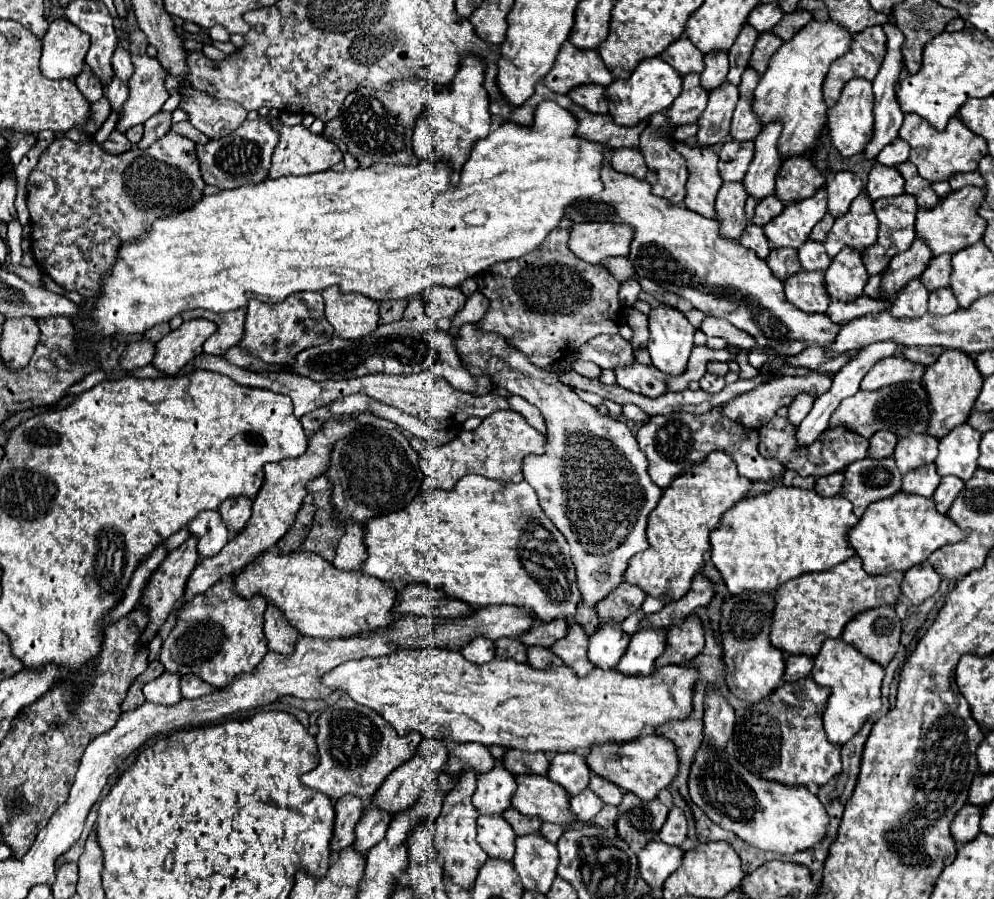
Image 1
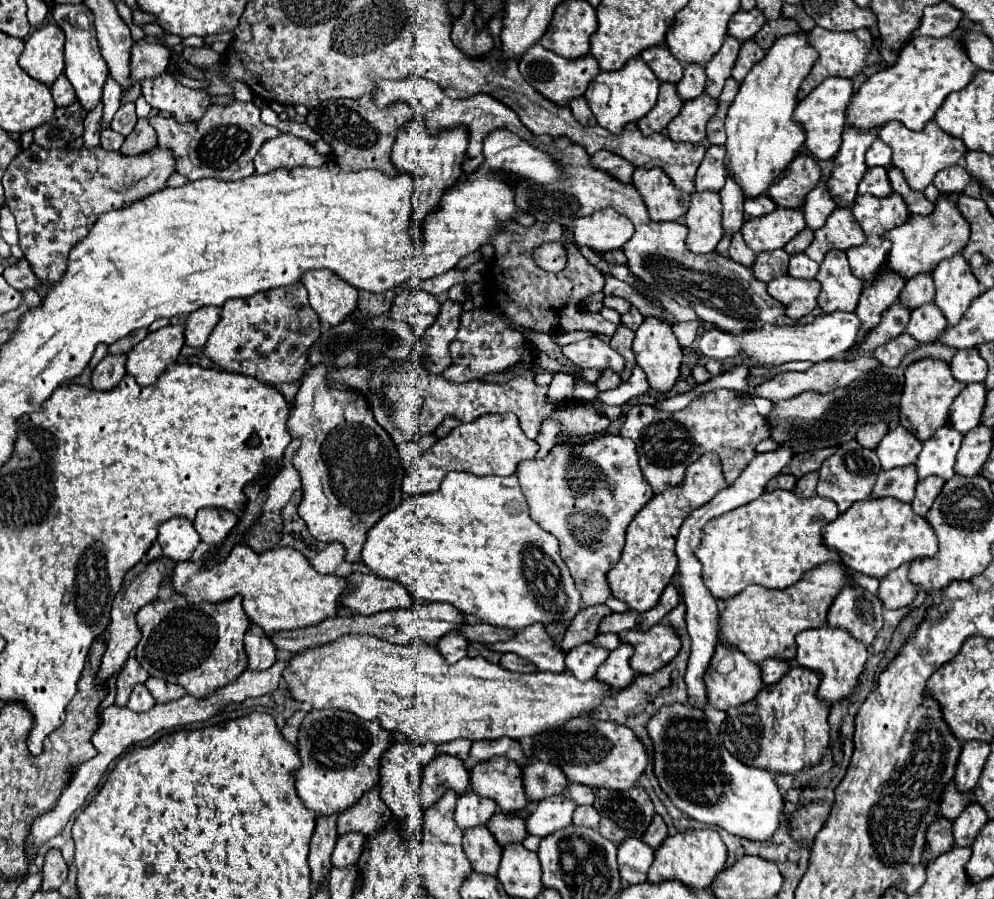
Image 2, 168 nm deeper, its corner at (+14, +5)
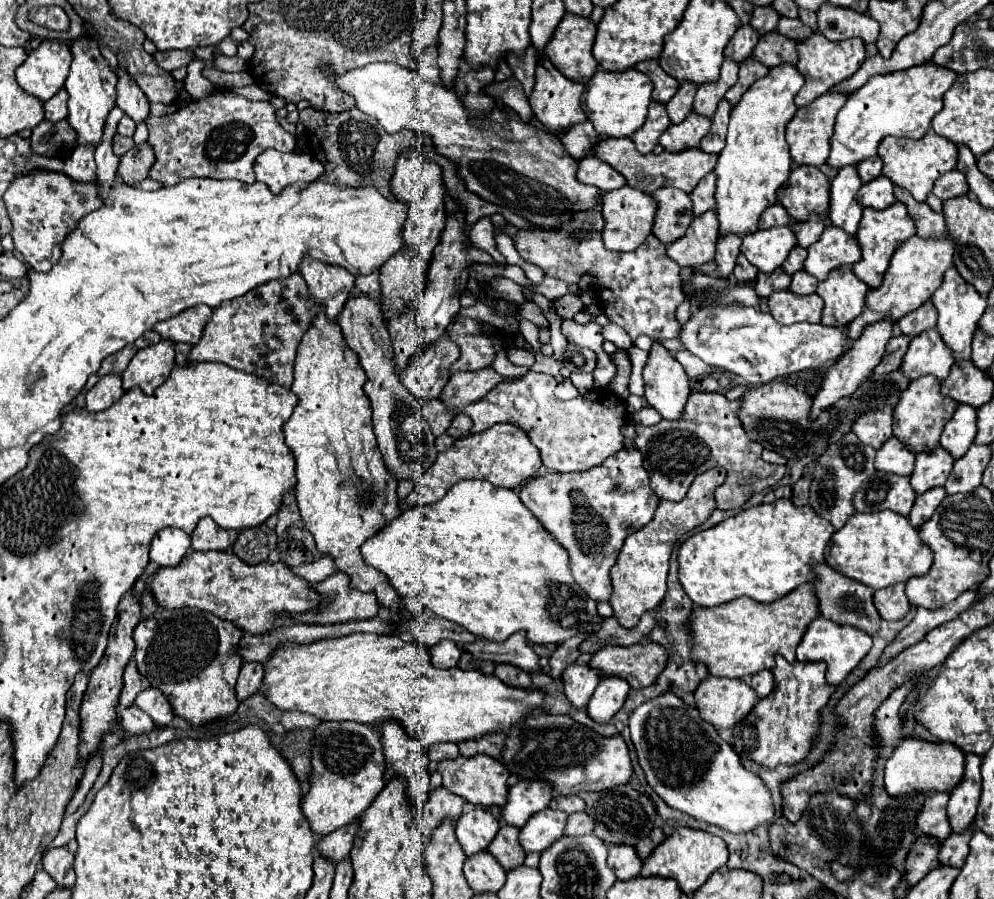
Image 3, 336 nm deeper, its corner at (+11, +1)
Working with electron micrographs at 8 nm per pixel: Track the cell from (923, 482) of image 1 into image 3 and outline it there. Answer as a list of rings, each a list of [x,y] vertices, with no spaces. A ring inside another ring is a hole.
[[[876,472],[870,476],[852,496],[852,506],[856,512],[880,512],[892,510],[896,514],[908,516],[914,504],[914,490],[908,476],[896,476],[888,472]]]

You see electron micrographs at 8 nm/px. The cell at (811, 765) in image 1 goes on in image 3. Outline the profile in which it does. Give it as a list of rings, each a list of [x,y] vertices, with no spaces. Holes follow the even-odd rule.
[[[776,656],[776,666],[772,670],[776,676],[776,688],[762,700],[756,702],[752,712],[738,722],[734,732],[734,750],[740,758],[750,758],[762,766],[776,768],[778,764],[798,764],[802,762],[818,734],[820,710],[826,706],[834,688],[826,682],[824,662],[786,662]]]

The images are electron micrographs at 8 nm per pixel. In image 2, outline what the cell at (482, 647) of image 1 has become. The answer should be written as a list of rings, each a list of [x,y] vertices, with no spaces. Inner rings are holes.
[[[447,632],[439,644],[437,644],[437,650],[445,656],[447,662],[459,662],[461,658],[467,656],[467,638],[461,634],[461,632]]]

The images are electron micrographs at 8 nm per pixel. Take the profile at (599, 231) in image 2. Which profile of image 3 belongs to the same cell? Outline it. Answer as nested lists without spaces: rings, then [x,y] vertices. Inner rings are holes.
[[[628,184],[606,192],[602,200],[604,200],[604,220],[606,220],[604,234],[602,234],[604,246],[616,252],[628,252],[628,250],[638,248],[646,240],[646,236],[650,236],[654,216],[656,216],[656,200],[652,200],[650,194],[646,196],[644,192]]]

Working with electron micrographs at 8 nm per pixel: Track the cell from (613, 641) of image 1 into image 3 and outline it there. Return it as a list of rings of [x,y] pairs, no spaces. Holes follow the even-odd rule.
[[[572,664],[564,670],[562,674],[564,694],[570,700],[572,708],[584,710],[588,706],[588,700],[594,694],[598,680],[600,680],[600,672],[594,672],[590,666]]]

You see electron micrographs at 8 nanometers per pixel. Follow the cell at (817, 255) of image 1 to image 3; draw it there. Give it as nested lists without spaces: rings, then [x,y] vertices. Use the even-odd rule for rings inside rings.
[[[800,270],[792,276],[792,284],[790,284],[790,290],[794,294],[800,294],[800,296],[808,296],[808,294],[814,294],[816,292],[816,286],[818,286],[818,280],[814,276],[810,276],[808,272]]]

